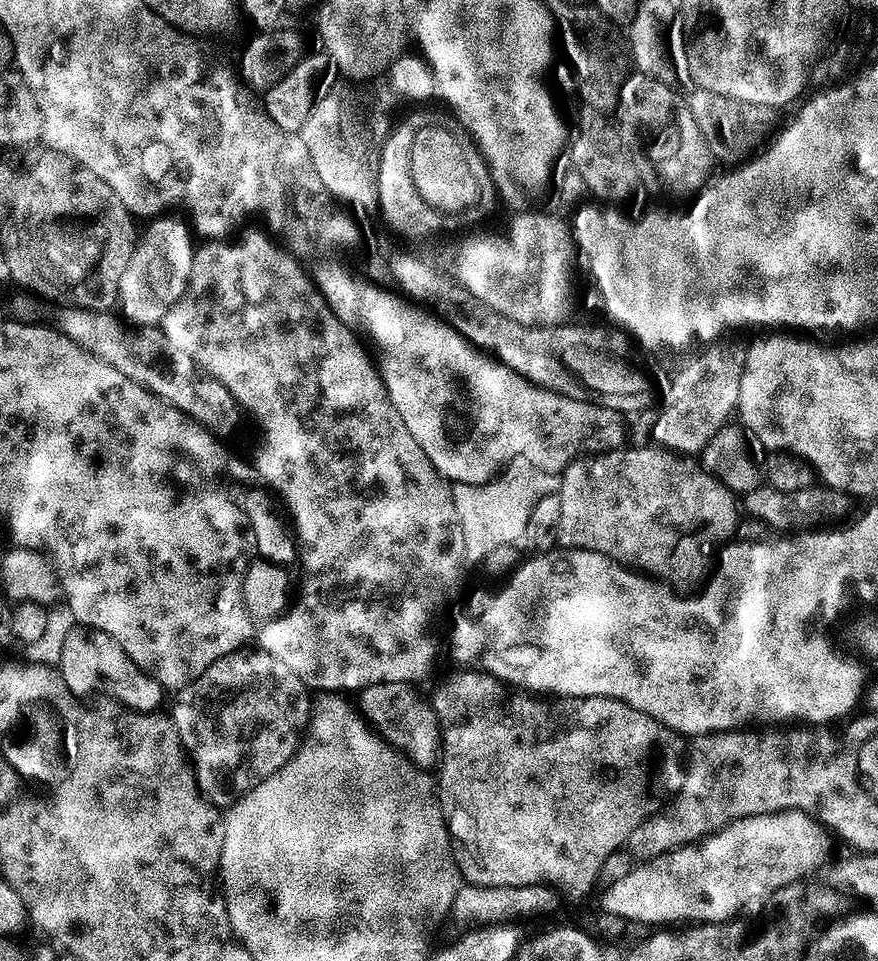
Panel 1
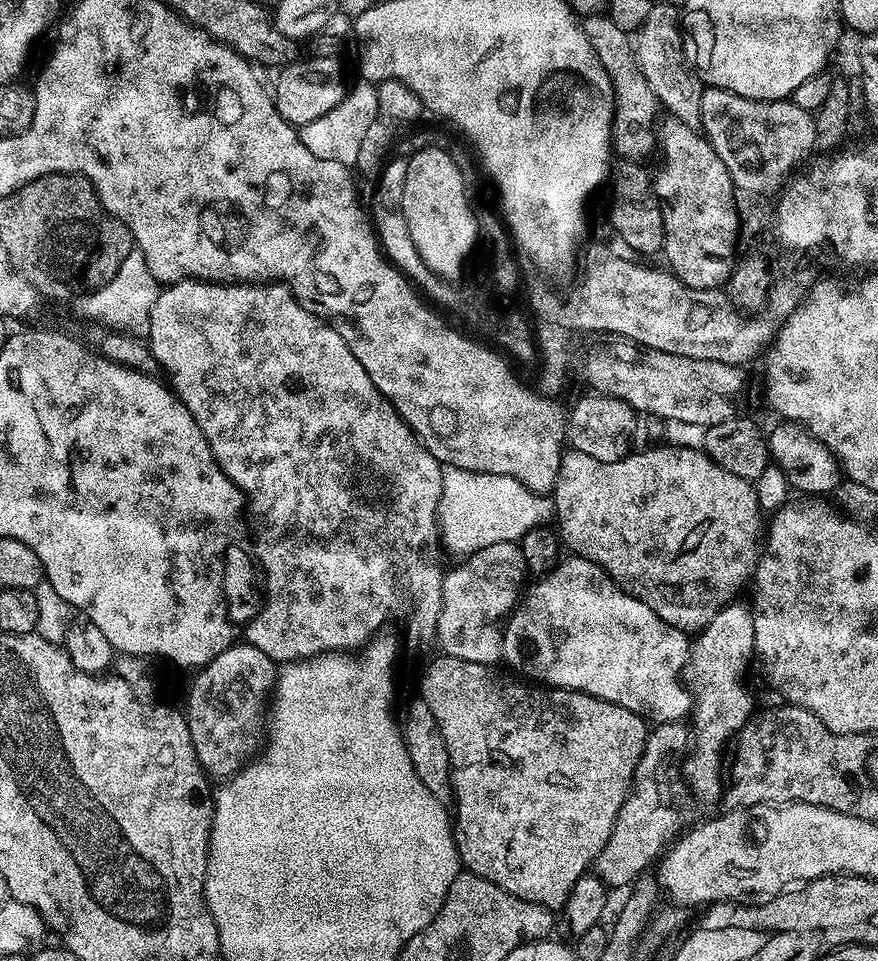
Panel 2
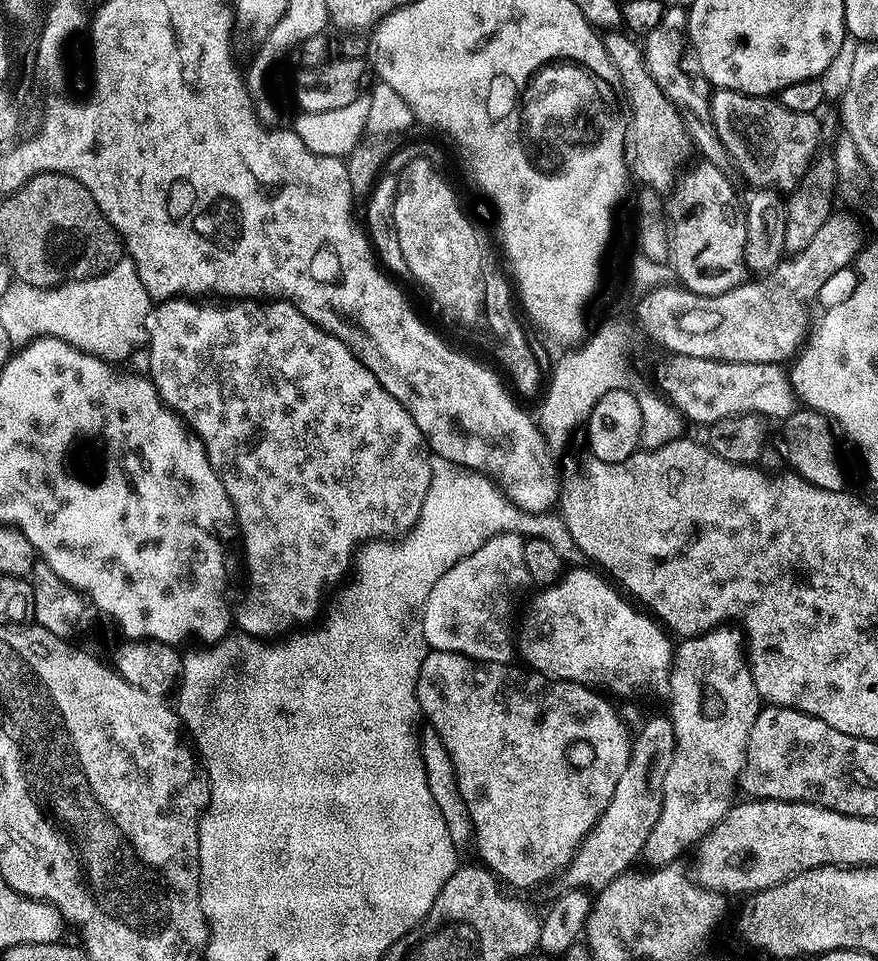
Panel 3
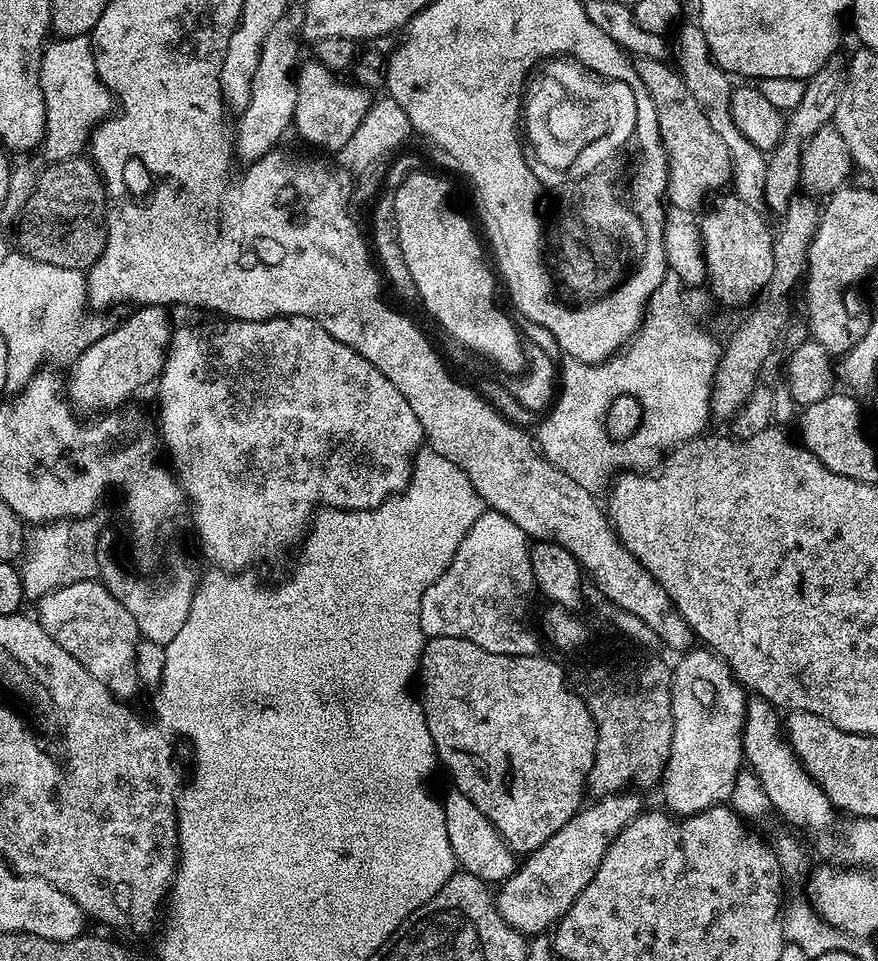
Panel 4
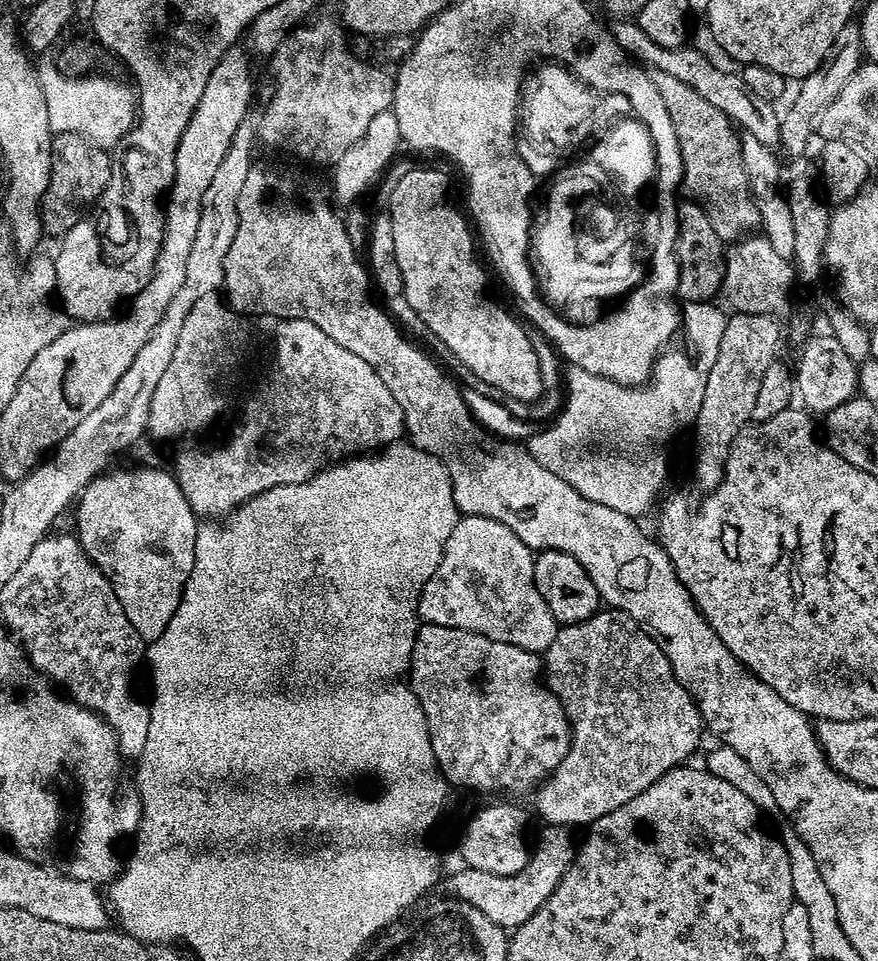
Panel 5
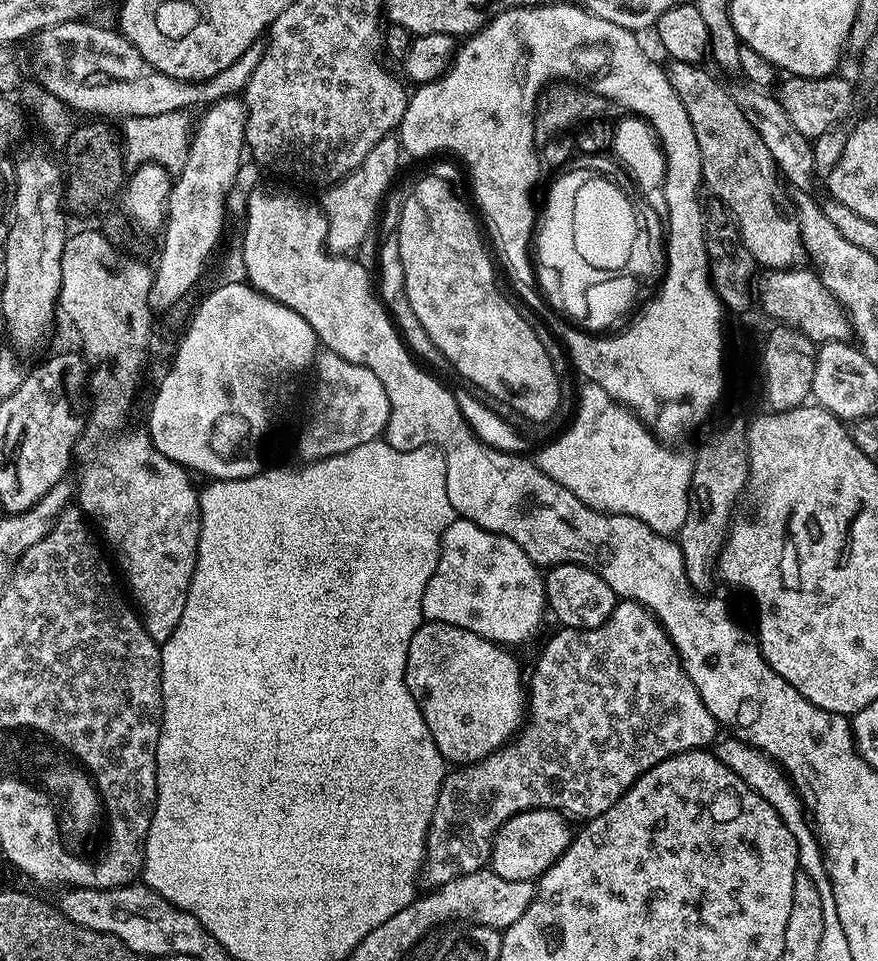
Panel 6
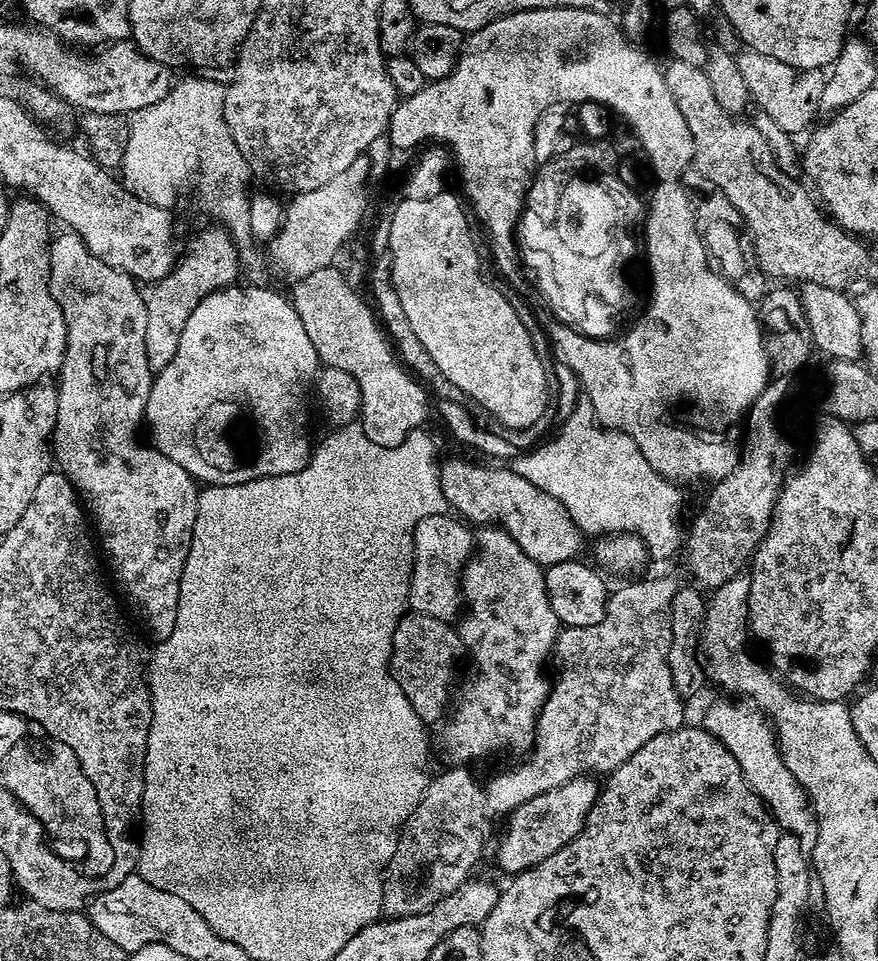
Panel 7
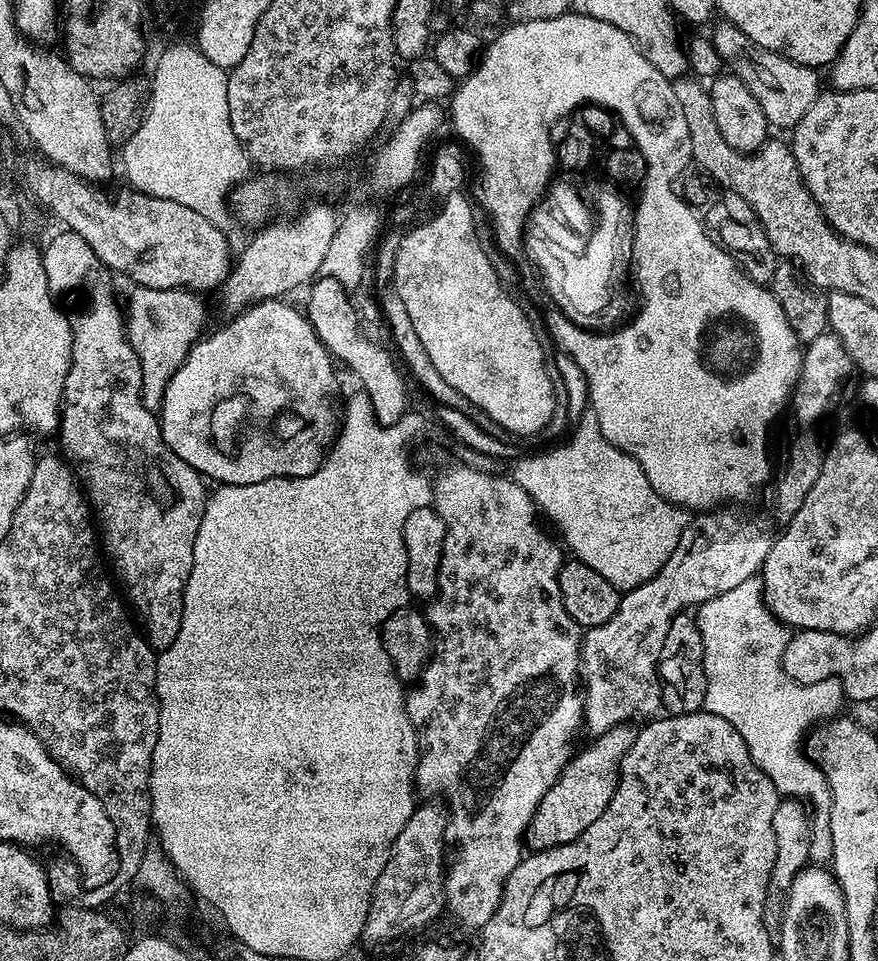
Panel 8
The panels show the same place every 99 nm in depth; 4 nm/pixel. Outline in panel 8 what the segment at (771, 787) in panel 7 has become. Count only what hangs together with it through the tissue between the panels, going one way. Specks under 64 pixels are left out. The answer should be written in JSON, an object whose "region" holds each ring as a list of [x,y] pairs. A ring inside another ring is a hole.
{"region":[[[761,575],[751,576],[741,585],[734,586],[725,593],[700,604],[695,611],[696,625],[703,638],[703,669],[706,670],[707,690],[704,699],[705,711],[718,714],[734,726],[754,762],[775,782],[781,797],[808,801],[812,821],[812,838],[809,861],[816,866],[827,865],[833,854],[833,835],[830,825],[830,811],[833,795],[829,790],[829,780],[815,761],[802,748],[804,731],[811,731],[819,722],[833,719],[843,708],[846,697],[842,682],[838,677],[828,677],[816,684],[800,684],[783,668],[783,654],[790,637],[789,629],[765,603],[764,580]]]}

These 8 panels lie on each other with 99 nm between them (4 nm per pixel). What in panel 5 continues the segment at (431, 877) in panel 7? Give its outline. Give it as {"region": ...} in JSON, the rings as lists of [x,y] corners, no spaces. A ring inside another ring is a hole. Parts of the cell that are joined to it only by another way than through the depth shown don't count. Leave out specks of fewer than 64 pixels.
{"region":[[[600,610],[595,616],[582,621],[580,624],[563,625],[554,642],[542,653],[542,675],[544,683],[556,695],[558,702],[564,708],[564,712],[568,716],[568,723],[572,725],[572,748],[555,772],[534,792],[536,808],[540,811],[540,816],[544,819],[545,825],[563,826],[569,830],[575,829],[575,824],[592,825],[598,818],[618,810],[618,806],[626,806],[626,802],[630,802],[630,798],[642,794],[650,785],[658,782],[658,778],[662,778],[662,774],[666,774],[671,768],[683,765],[687,761],[684,759],[700,744],[702,721],[700,710],[696,707],[695,700],[692,699],[692,693],[688,691],[685,685],[678,682],[678,678],[672,673],[670,662],[661,653],[656,639],[637,620],[630,618],[628,612]]]}

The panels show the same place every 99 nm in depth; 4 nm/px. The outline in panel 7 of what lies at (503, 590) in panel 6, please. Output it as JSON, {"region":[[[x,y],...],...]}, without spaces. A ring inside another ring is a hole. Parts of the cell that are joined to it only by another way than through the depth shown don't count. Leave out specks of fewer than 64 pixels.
{"region":[[[439,512],[422,518],[414,526],[414,566],[410,578],[408,606],[418,614],[430,614],[430,618],[453,621],[463,605],[460,578],[464,566],[474,551],[474,534],[461,519]]]}

